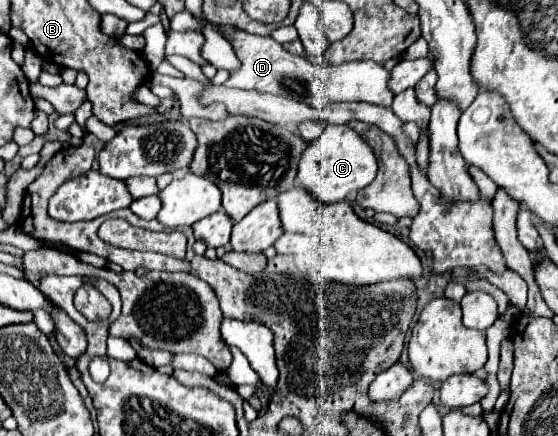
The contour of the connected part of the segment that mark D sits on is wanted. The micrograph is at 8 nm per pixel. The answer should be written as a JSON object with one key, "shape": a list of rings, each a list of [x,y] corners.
{"shape":[[[215,25],[215,31],[229,39],[237,59],[241,61],[239,69],[229,71],[229,79],[223,83],[227,87],[255,89],[255,91],[263,91],[271,95],[281,95],[281,97],[307,103],[309,107],[315,107],[315,109],[321,109],[331,103],[351,103],[351,101],[363,101],[363,103],[373,103],[381,107],[391,107],[393,103],[395,95],[387,87],[389,71],[375,61],[317,65],[305,57],[285,51],[283,45],[273,41],[271,37],[251,35],[241,29],[233,29],[231,35],[225,35],[219,25]]]}

